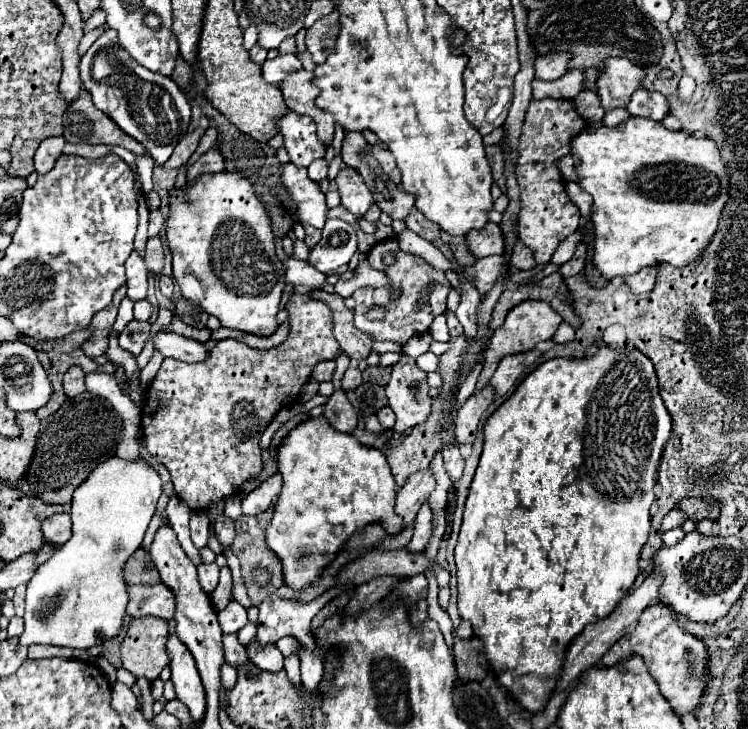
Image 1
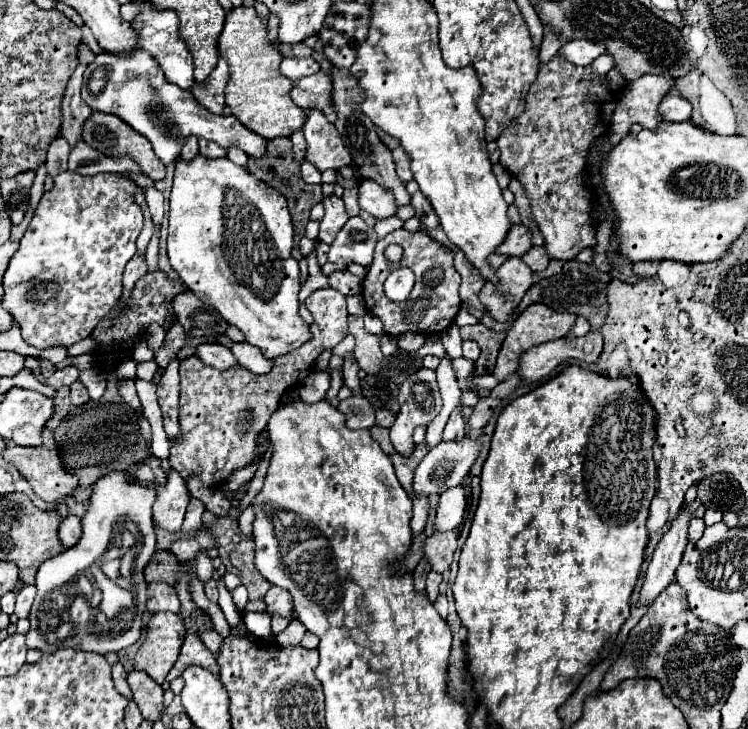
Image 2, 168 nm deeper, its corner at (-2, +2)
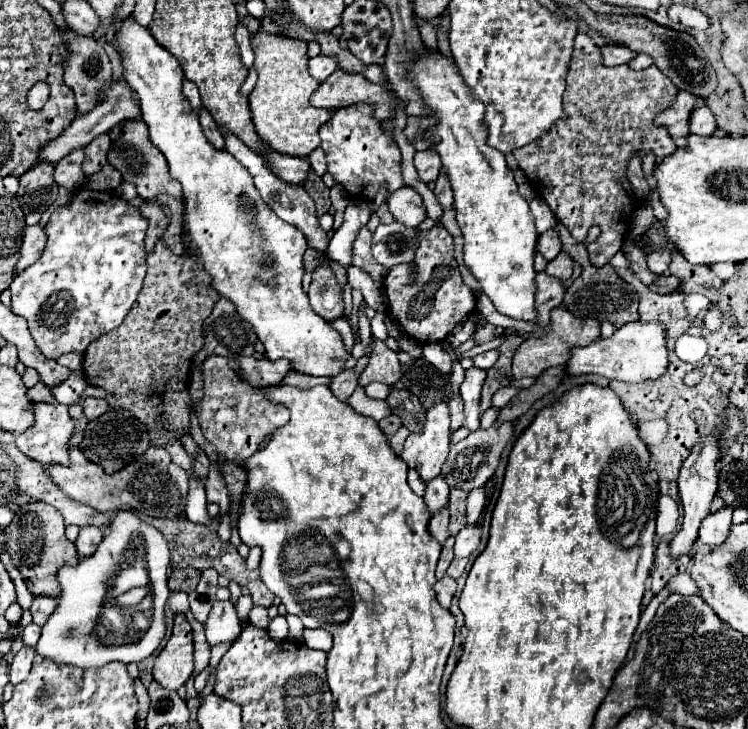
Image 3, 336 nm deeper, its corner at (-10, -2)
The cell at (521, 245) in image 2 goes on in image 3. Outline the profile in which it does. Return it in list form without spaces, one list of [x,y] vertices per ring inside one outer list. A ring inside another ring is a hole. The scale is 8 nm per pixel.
[[[550,229],[550,231],[542,233],[542,235],[538,237],[538,251],[540,251],[548,261],[552,261],[552,259],[562,251],[562,241],[560,241],[560,237],[558,237],[558,231]]]

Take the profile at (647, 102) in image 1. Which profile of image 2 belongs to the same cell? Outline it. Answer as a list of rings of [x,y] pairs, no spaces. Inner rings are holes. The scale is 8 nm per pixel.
[[[668,93],[658,103],[658,113],[666,121],[688,121],[690,119],[690,113],[692,113],[692,105],[686,99]]]

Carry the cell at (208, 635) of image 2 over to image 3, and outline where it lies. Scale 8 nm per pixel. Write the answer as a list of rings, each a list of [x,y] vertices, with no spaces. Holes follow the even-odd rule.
[[[216,601],[206,621],[206,641],[218,645],[234,641],[241,633],[241,623],[230,601]]]

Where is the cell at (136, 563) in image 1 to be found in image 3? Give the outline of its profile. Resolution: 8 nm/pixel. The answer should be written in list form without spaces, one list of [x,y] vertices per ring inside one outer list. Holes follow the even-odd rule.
[[[186,567],[182,571],[174,571],[168,585],[170,585],[170,591],[192,593],[196,589],[198,581],[200,581],[200,571],[196,571],[194,567]]]

